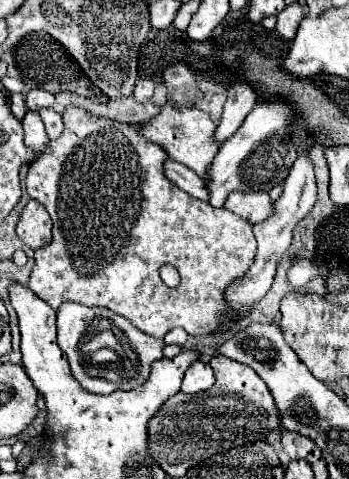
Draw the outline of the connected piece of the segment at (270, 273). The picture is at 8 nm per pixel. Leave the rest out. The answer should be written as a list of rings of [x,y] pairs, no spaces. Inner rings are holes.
[[[299,154],[299,158],[295,160],[289,176],[285,178],[285,182],[281,184],[283,192],[281,192],[281,198],[273,202],[273,214],[255,224],[253,226],[253,234],[257,238],[257,254],[255,254],[255,260],[253,264],[249,266],[249,270],[237,278],[235,282],[231,282],[225,290],[225,302],[227,306],[231,308],[231,314],[229,314],[229,320],[223,318],[221,324],[211,332],[211,336],[223,336],[225,332],[229,332],[239,320],[245,320],[255,304],[269,292],[271,284],[273,284],[273,278],[275,278],[275,268],[281,260],[281,256],[287,252],[287,248],[291,246],[291,240],[293,240],[293,230],[295,226],[311,212],[313,204],[317,202],[317,186],[315,186],[315,168],[313,168],[313,162],[309,158],[309,154]]]

